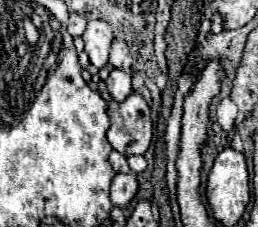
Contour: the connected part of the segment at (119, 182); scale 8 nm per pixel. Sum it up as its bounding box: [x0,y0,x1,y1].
[110,174,138,206]

